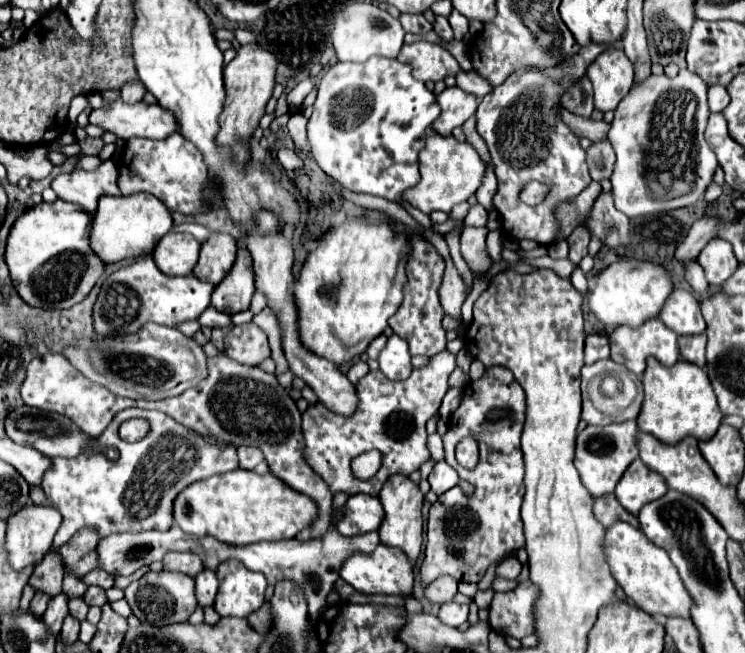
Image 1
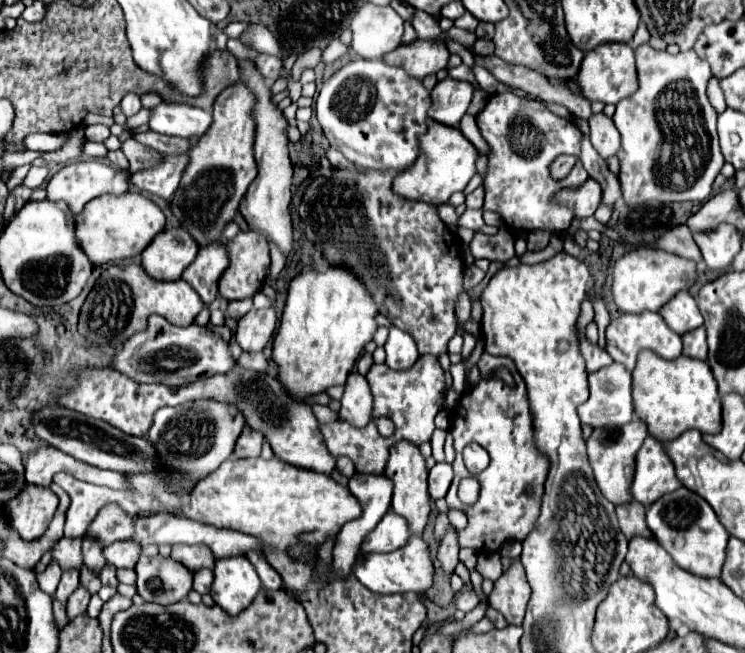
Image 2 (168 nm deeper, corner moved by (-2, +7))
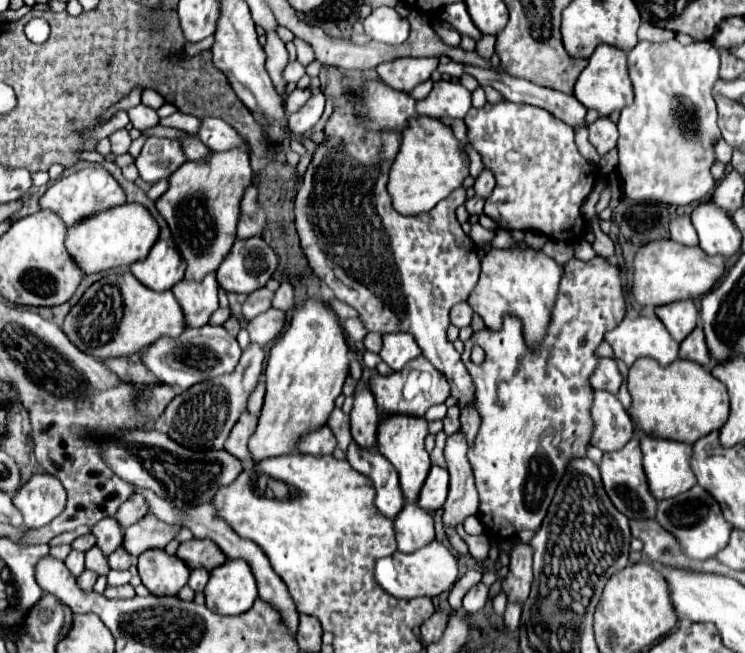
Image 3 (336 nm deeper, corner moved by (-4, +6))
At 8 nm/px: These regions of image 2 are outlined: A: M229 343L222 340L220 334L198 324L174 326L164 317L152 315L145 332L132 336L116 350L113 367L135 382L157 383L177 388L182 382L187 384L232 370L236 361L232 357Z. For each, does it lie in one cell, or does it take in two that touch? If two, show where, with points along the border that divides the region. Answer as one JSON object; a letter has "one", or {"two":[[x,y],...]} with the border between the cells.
{"A":"one"}

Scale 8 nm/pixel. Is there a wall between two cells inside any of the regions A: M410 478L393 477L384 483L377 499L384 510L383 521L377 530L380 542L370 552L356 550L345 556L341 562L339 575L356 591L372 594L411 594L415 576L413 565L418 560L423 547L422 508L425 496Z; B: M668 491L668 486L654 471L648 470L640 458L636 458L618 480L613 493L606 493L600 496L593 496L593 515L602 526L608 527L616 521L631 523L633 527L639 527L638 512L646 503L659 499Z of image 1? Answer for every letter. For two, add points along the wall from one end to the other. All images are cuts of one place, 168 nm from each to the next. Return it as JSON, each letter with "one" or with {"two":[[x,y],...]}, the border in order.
{"A":{"two":[[380,542],[387,546],[396,547],[413,564]]},"B":{"two":[[613,493],[619,504],[636,516]]}}

